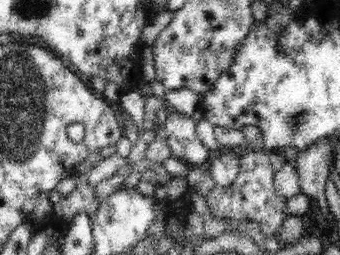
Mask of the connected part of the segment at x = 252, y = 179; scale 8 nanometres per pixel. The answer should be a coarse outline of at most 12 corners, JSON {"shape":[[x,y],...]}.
{"shape":[[243,149],[230,188],[206,197],[215,217],[258,222],[275,238],[288,216],[269,155]]}

